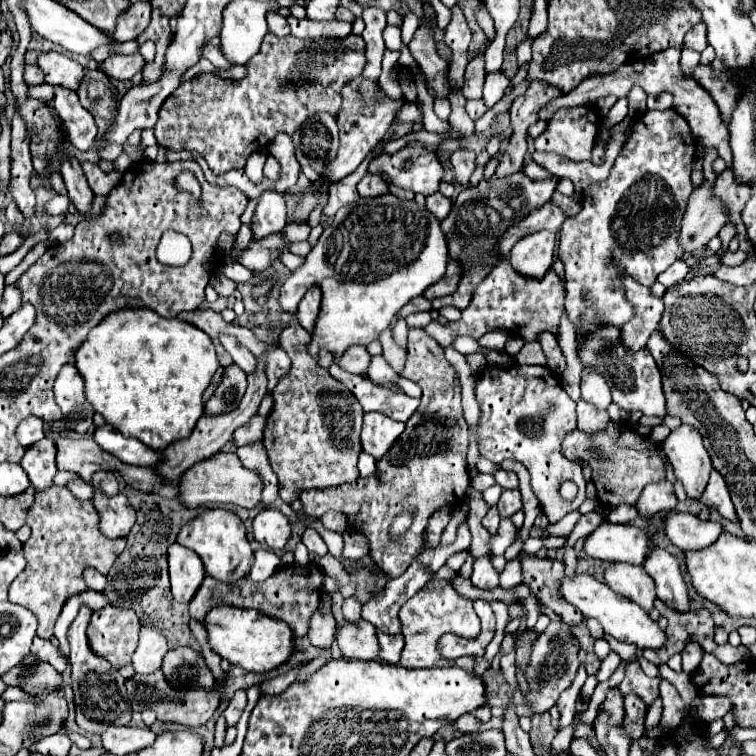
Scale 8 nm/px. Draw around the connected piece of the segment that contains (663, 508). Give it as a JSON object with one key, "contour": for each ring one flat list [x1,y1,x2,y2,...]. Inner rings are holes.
{"contour":[[662,480,662,482,648,484,644,488,644,492,640,494,640,500,636,500,634,506,638,510,638,516,650,518,654,514,674,510,676,502,678,500,676,500,676,494,674,494,674,486,668,480]]}

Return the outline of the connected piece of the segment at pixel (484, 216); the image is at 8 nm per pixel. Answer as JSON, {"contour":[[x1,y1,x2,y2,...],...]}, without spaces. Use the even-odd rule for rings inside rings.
{"contour":[[516,172,510,178,498,180,482,180,476,188,464,188,458,198,454,200,454,206,448,214,446,220,442,220,442,230,448,238,448,250,450,250,450,258,460,260,464,274,462,274,462,282,458,286,458,290,452,296,442,296,432,300,434,306,444,308,444,306,454,306,458,310,464,310,470,300,472,294,476,290,476,286,488,276,488,272,492,270,492,266,482,266,482,262,492,254,498,236,512,224,516,224,518,220,526,218,532,210,536,210,538,206,546,204,554,190,556,190,558,180,556,178,546,178,546,180,530,180,526,174],[486,194,486,202,480,200,480,196],[478,196,478,200,476,200]]}

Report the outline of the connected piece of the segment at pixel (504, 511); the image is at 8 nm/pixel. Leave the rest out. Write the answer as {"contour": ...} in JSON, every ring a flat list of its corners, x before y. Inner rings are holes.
{"contour":[[504,490,498,504,496,504,496,508,498,508,502,518,510,518,514,512,518,512,522,508,520,492,518,490]]}

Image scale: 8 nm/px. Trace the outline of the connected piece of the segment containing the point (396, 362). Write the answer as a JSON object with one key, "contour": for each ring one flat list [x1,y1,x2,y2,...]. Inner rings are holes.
{"contour":[[386,328,384,332,380,332,380,342,382,342,382,356,386,358,386,362,394,368,396,374,400,374,400,368,404,368,404,360,406,360,406,352,394,344,392,340,392,330]]}

